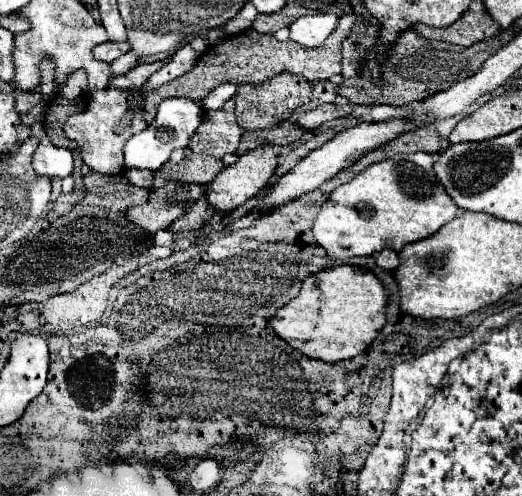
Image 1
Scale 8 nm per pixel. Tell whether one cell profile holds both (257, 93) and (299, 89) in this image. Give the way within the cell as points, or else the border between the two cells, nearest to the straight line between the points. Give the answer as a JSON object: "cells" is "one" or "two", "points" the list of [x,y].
{"cells":"one","points":[[282,91]]}

